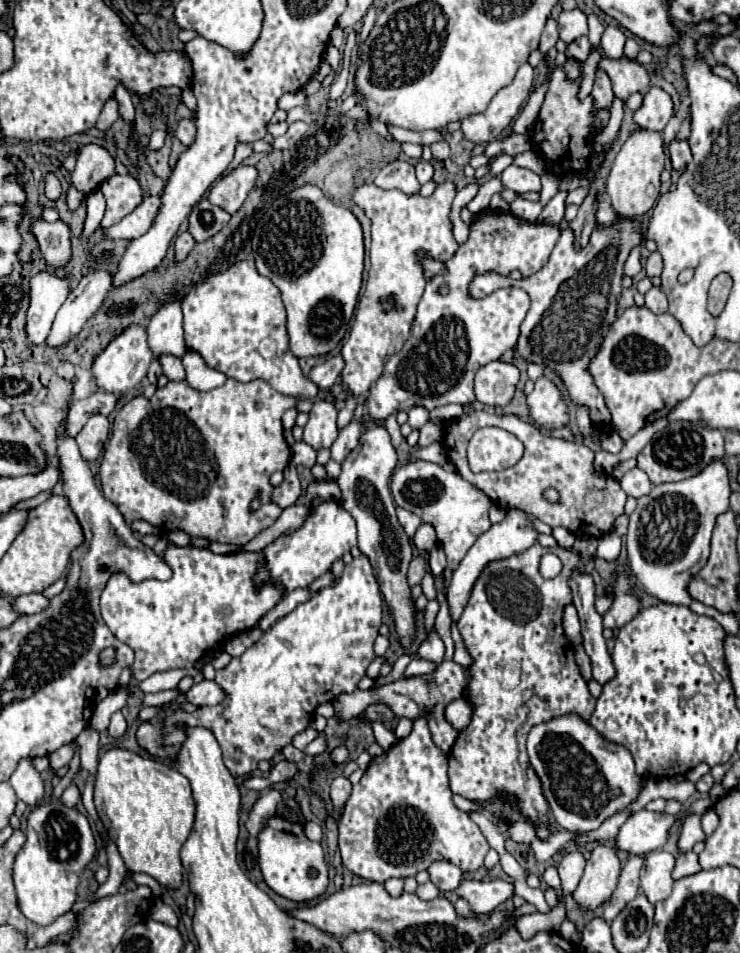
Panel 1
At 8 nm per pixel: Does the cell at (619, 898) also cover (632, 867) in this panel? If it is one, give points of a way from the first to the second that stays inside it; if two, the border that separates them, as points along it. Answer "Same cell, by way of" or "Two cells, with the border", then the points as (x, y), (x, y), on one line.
Same cell, by way of (623, 883)

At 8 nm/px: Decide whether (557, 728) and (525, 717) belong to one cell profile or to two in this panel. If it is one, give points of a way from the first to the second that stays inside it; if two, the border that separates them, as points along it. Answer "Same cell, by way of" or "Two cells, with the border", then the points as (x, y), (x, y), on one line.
Two cells, with the border (541, 780), (540, 776), (534, 771), (527, 752), (527, 740), (532, 727), (571, 714), (578, 715), (584, 721), (589, 722)

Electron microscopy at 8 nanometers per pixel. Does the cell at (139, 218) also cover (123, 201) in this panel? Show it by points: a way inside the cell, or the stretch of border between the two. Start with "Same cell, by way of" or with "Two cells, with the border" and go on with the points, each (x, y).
Two cells, with the border (106, 230), (117, 225), (126, 215), (132, 213), (146, 196)

